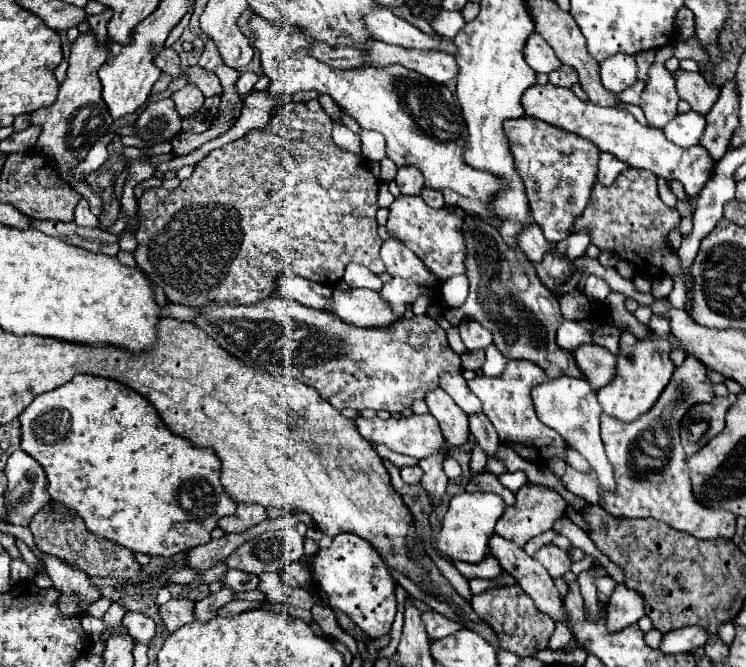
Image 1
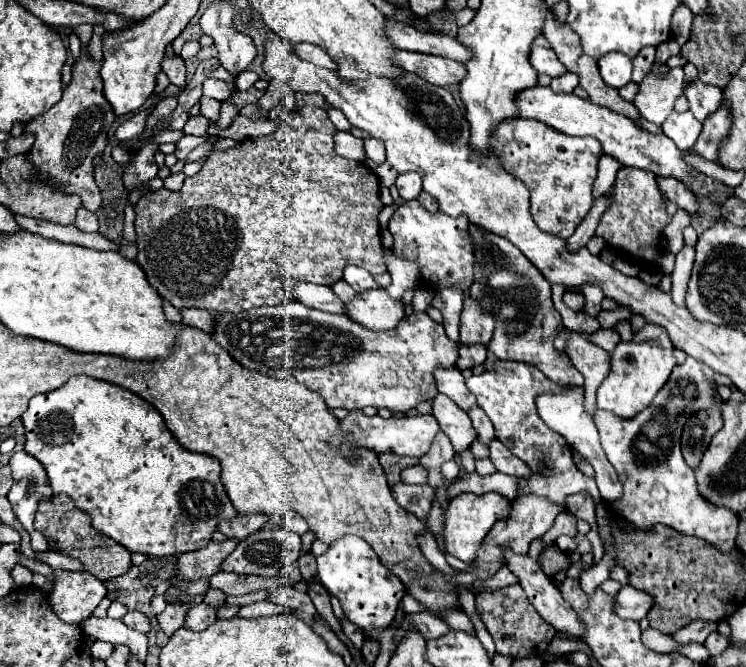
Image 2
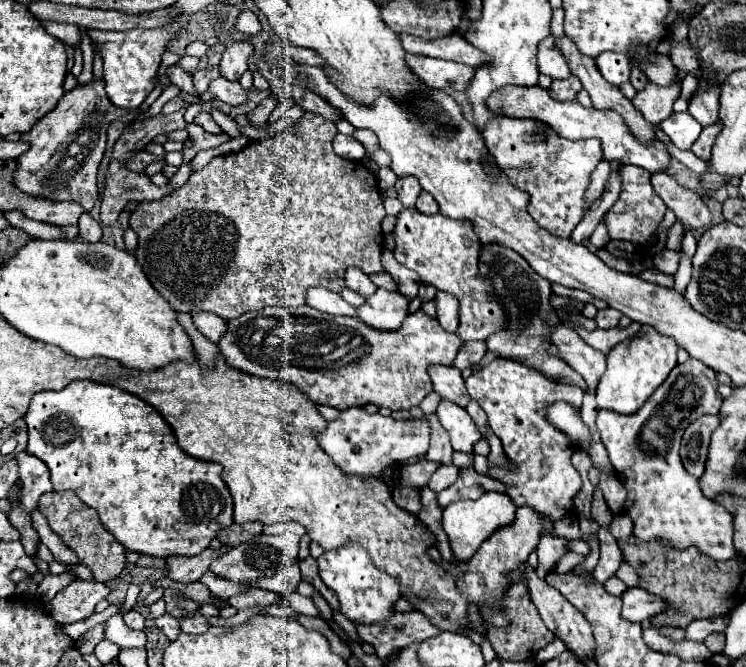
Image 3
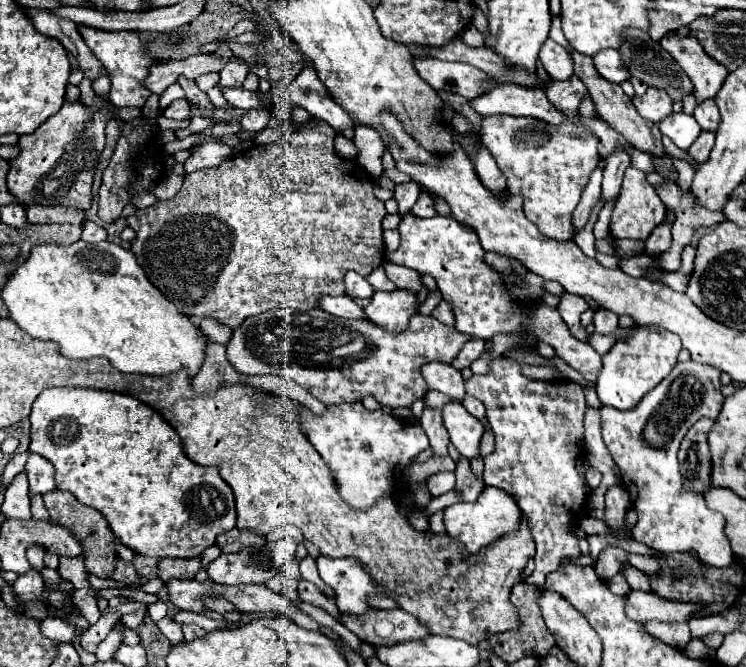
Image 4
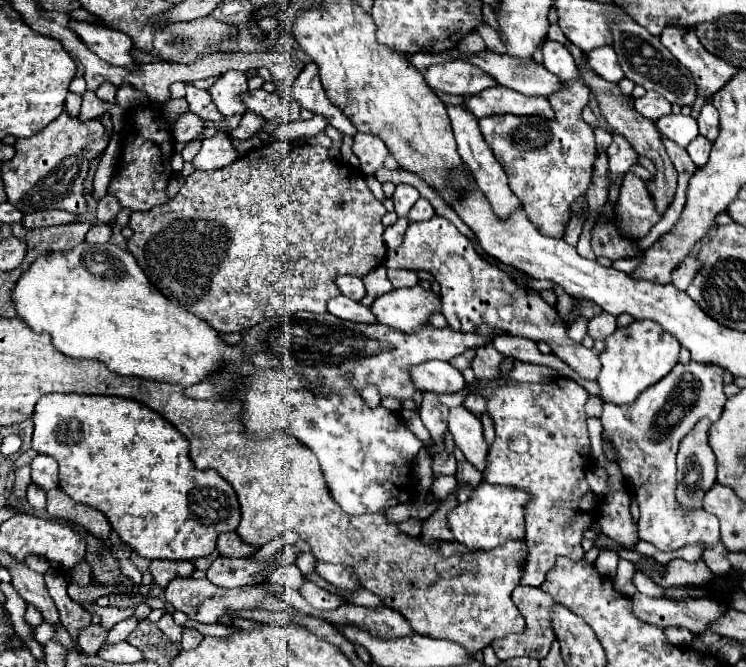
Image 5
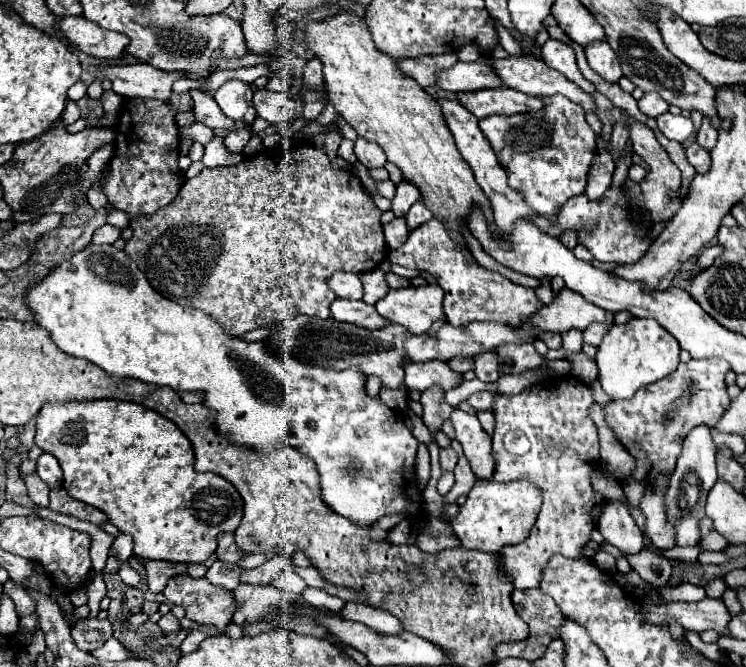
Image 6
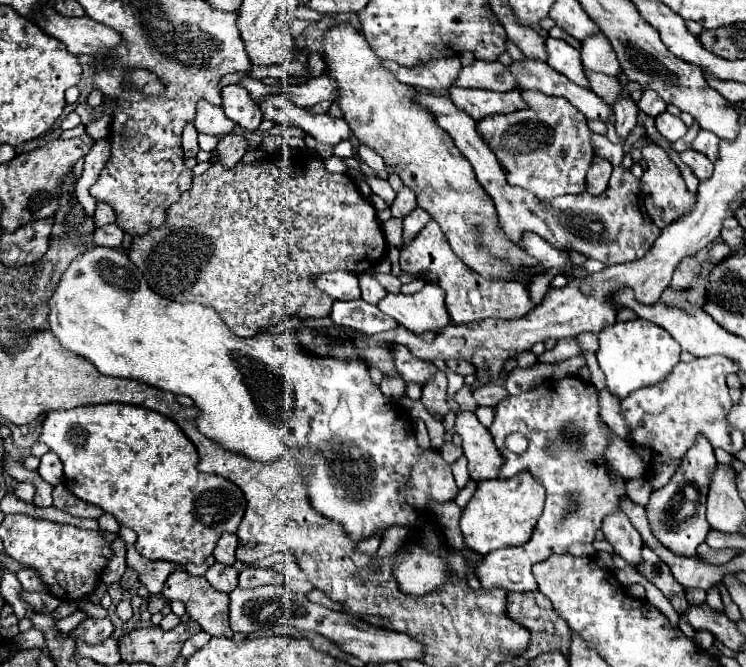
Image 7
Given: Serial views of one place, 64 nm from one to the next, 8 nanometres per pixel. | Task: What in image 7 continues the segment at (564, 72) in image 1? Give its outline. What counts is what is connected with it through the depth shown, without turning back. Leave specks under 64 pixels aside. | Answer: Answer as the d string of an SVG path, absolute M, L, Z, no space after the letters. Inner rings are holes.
M520 90L526 98L524 110L510 114L492 114L476 124L488 148L496 154L510 186L522 186L538 198L552 200L564 194L586 190L586 172L594 158L590 128L584 114L566 98L546 96L538 90Z

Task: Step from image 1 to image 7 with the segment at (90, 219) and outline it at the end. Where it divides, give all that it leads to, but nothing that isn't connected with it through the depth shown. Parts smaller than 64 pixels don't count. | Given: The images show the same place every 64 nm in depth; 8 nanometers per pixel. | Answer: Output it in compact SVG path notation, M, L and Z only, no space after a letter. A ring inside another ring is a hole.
M106 224L94 232L96 244L108 246L108 248L120 248L122 238L124 238L124 232L116 224Z

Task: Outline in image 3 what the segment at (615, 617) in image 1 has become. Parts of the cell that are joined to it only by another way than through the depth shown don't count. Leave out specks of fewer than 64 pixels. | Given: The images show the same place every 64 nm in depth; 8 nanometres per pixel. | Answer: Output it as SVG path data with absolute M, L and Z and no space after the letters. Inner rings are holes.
M628 588L622 594L622 600L624 600L622 616L630 622L642 622L668 610L668 606L664 606L664 600L660 596L650 594L644 588Z

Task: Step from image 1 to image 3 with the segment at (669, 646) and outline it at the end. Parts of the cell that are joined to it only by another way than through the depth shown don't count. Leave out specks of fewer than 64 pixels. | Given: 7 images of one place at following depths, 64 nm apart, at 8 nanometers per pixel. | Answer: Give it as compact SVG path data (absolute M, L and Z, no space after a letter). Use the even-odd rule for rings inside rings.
M724 616L724 618L706 618L706 620L690 622L690 626L686 628L686 640L702 642L712 632L724 632L726 626L728 626L728 618L730 616Z

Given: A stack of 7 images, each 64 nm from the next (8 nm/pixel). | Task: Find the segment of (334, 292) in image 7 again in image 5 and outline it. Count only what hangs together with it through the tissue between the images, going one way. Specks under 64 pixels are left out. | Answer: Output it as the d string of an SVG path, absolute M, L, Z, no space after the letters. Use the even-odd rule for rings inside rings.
M336 276L336 286L340 288L340 294L352 298L352 300L362 300L366 296L366 288L362 284L360 276Z

